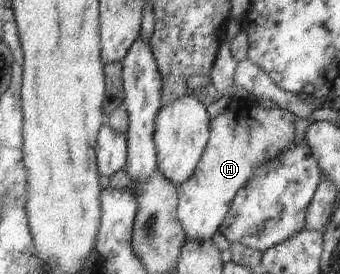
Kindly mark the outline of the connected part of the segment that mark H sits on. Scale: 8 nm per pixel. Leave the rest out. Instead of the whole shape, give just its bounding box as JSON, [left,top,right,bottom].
[178,96,298,241]

